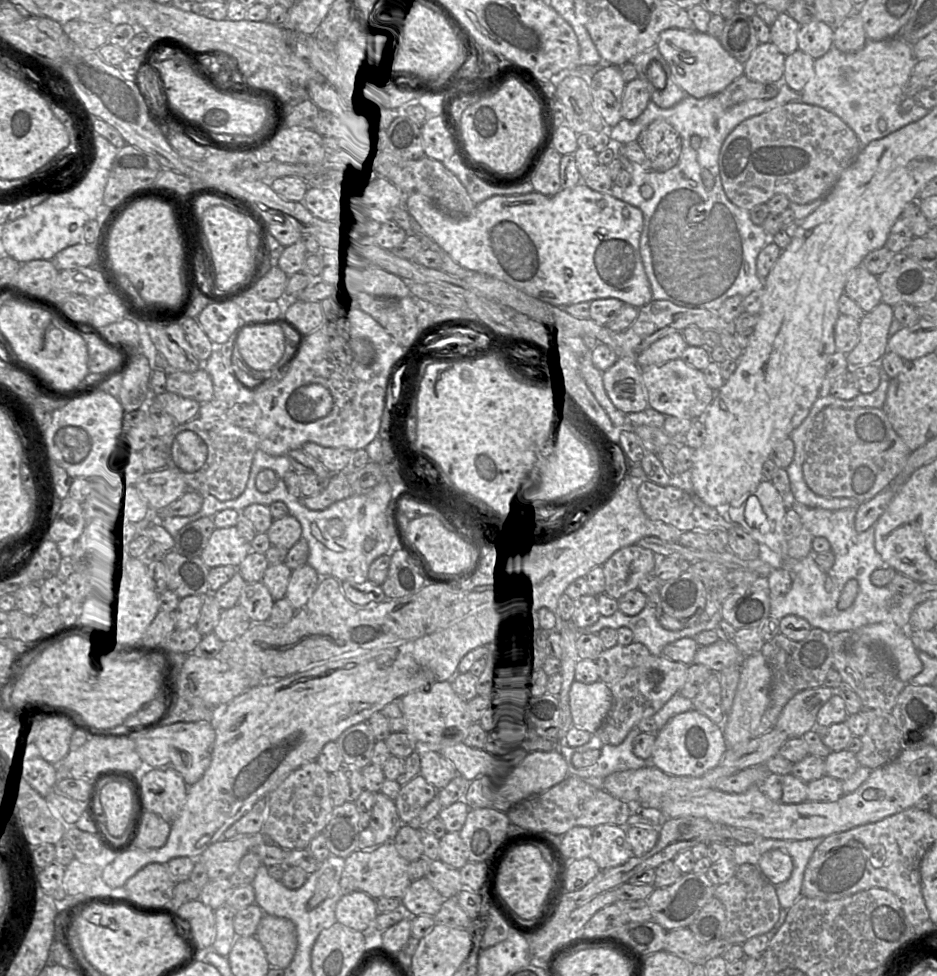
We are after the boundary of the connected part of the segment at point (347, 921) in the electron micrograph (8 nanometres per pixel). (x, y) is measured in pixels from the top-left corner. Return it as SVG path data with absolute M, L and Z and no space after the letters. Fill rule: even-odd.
M360 890L344 894L338 901L335 911L338 923L357 931L372 928L378 914L376 899Z

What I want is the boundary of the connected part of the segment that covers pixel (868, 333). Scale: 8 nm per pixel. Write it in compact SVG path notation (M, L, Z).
M880 303L859 321L860 339L856 347L846 354L849 368L878 364L888 352L889 328L894 320L893 308Z

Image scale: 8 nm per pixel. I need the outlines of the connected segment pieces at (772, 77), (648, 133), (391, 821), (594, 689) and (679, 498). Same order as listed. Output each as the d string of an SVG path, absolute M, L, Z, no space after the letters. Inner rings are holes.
M772 42L760 43L744 63L744 74L757 82L782 83L785 58Z
M664 119L651 123L636 141L648 158L648 167L651 170L664 172L679 161L682 139L675 128Z
M381 792L375 793L372 815L368 825L360 832L358 849L372 849L384 843L393 842L402 825L394 800Z
M574 681L569 691L573 726L595 735L612 708L609 687L601 681L583 684Z
M649 480L644 481L638 488L638 498L642 510L652 520L659 520L672 525L682 532L702 531L721 528L730 530L733 523L725 520L718 512L718 509L704 503L698 497L675 486L661 486Z

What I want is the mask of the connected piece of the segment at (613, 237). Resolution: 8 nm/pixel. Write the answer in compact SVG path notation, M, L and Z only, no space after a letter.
M582 181L554 196L535 191L495 196L476 204L466 218L452 218L444 214L421 193L405 193L404 207L424 233L457 264L509 283L544 302L566 306L600 298L617 298L640 308L653 299L640 255L641 210L608 194L596 192Z

